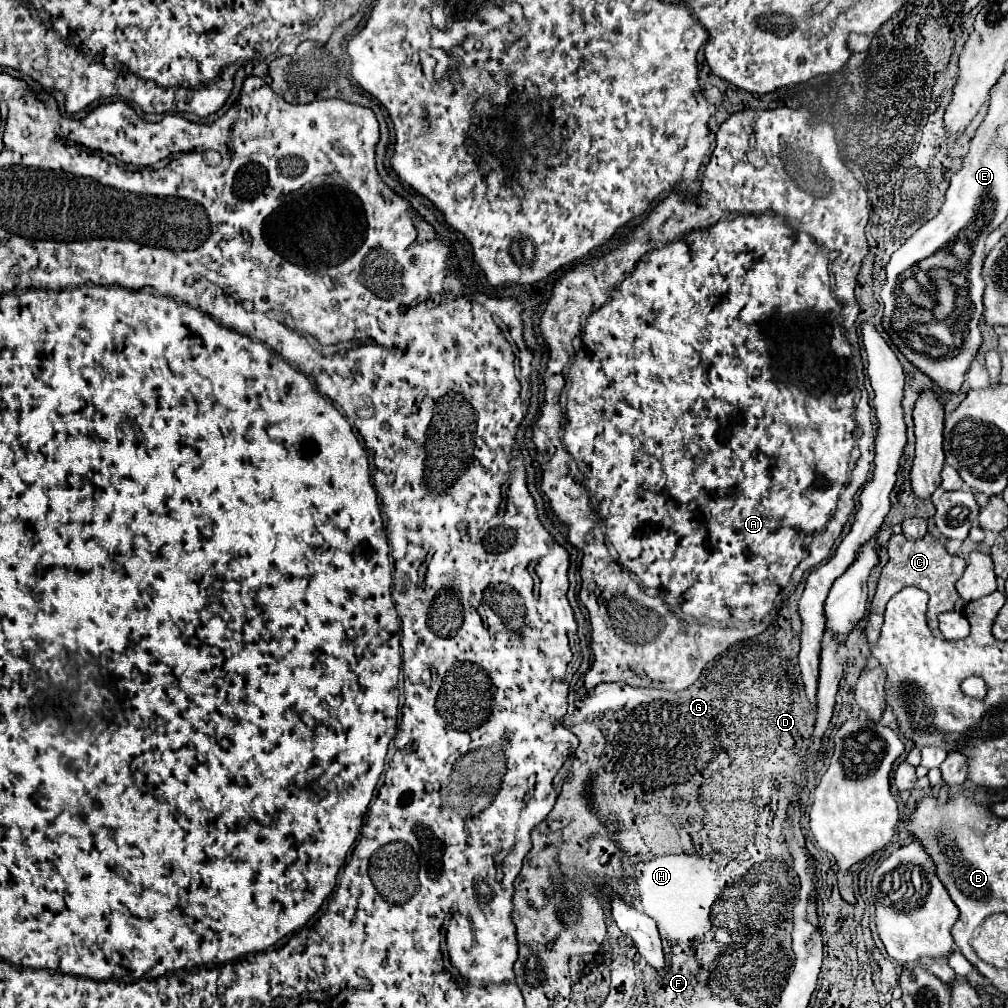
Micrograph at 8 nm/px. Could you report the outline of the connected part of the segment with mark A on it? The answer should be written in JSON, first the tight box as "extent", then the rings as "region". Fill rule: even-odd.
{"extent":[533,107,878,691],"region":[[[777,107],[777,109],[767,109],[767,111],[751,111],[751,109],[747,109],[747,111],[739,111],[739,113],[733,113],[733,115],[729,115],[729,117],[727,117],[727,119],[725,119],[725,121],[723,121],[723,123],[721,123],[721,125],[719,125],[719,129],[717,129],[717,145],[715,145],[715,151],[713,151],[713,155],[711,155],[711,159],[709,159],[709,163],[707,163],[707,167],[705,167],[705,171],[703,171],[703,177],[701,177],[701,193],[699,193],[699,195],[695,195],[695,197],[693,197],[693,199],[689,199],[689,197],[683,197],[683,193],[671,193],[671,195],[669,195],[669,197],[667,197],[667,199],[665,199],[665,201],[661,201],[661,203],[659,203],[659,205],[657,205],[657,207],[655,207],[655,209],[653,209],[653,211],[651,211],[651,215],[649,215],[649,219],[647,219],[647,221],[645,221],[645,223],[641,223],[641,225],[639,225],[639,227],[637,227],[637,229],[635,229],[635,231],[633,231],[633,233],[631,233],[631,235],[629,235],[629,239],[627,239],[627,241],[625,241],[625,243],[623,243],[623,245],[619,245],[619,247],[617,247],[617,249],[613,249],[613,251],[609,251],[609,253],[607,253],[607,255],[603,255],[603,257],[597,257],[597,259],[591,259],[591,261],[587,261],[587,263],[585,263],[585,265],[577,265],[577,267],[575,267],[575,269],[571,269],[571,271],[567,271],[567,273],[565,273],[565,275],[563,275],[563,277],[561,277],[561,279],[559,279],[559,281],[557,281],[557,283],[555,283],[555,287],[553,287],[553,293],[551,293],[551,299],[549,299],[549,303],[547,303],[547,309],[545,309],[545,311],[543,311],[543,315],[541,315],[541,325],[539,325],[539,327],[541,327],[541,335],[543,335],[543,337],[545,337],[545,343],[547,343],[547,349],[549,349],[549,361],[547,361],[547,369],[545,369],[545,373],[543,373],[543,383],[545,383],[545,403],[543,403],[543,407],[541,407],[541,415],[539,415],[539,419],[537,419],[537,423],[535,423],[535,425],[533,425],[533,443],[535,443],[535,447],[537,447],[537,461],[539,461],[539,465],[541,465],[541,471],[543,471],[543,479],[541,479],[541,491],[543,491],[543,493],[545,493],[545,495],[547,495],[547,499],[549,499],[549,503],[551,503],[551,509],[553,509],[553,513],[555,513],[555,515],[557,515],[557,517],[559,517],[559,519],[561,519],[561,521],[563,521],[563,523],[565,523],[565,525],[569,525],[569,529],[567,529],[567,537],[569,537],[569,533],[573,533],[573,545],[575,545],[575,547],[577,547],[577,549],[581,549],[581,551],[583,551],[583,563],[581,563],[581,571],[579,571],[579,573],[581,573],[581,581],[583,581],[583,587],[581,587],[581,591],[579,591],[579,599],[581,599],[581,603],[583,603],[583,605],[585,605],[585,607],[587,607],[587,611],[589,611],[589,623],[591,623],[591,651],[593,651],[593,663],[591,663],[591,667],[589,667],[589,671],[587,671],[587,673],[585,673],[585,677],[583,677],[583,679],[585,679],[585,687],[587,687],[587,689],[591,689],[591,687],[595,687],[595,685],[599,685],[599,683],[613,683],[613,681],[623,681],[623,683],[627,683],[627,685],[631,685],[631,687],[655,687],[655,689],[667,689],[667,691],[683,691],[683,689],[687,689],[687,687],[689,687],[689,685],[693,685],[693,683],[695,683],[695,681],[697,681],[697,679],[699,679],[699,675],[701,675],[701,671],[703,671],[703,667],[705,667],[705,665],[707,665],[707,663],[709,663],[709,661],[713,661],[713,659],[715,659],[715,657],[719,657],[719,655],[721,655],[721,653],[723,653],[723,651],[725,651],[725,649],[729,649],[729,647],[731,647],[731,645],[735,645],[735,643],[737,643],[737,641],[741,641],[741,639],[749,639],[749,637],[753,637],[753,635],[759,635],[759,633],[763,633],[763,631],[765,631],[765,629],[767,629],[767,627],[769,627],[769,625],[770,625],[770,624],[772,624],[772,623],[773,623],[773,621],[774,621],[774,620],[775,620],[775,619],[776,619],[776,617],[777,617],[777,613],[778,613],[778,610],[779,610],[779,604],[780,604],[780,603],[781,603],[781,596],[782,596],[782,595],[781,595],[781,591],[783,591],[783,589],[785,589],[785,587],[787,587],[787,585],[798,585],[798,584],[799,584],[799,583],[800,583],[800,582],[801,582],[801,579],[802,579],[802,577],[803,577],[803,573],[805,573],[805,571],[807,571],[807,569],[811,569],[811,567],[817,567],[817,565],[819,565],[819,563],[821,563],[821,561],[823,561],[823,559],[827,559],[827,557],[829,557],[829,553],[831,553],[831,547],[833,547],[833,543],[835,543],[835,541],[837,541],[837,537],[839,537],[839,535],[841,535],[841,531],[843,531],[843,527],[845,527],[845,523],[847,523],[847,521],[849,521],[849,517],[851,517],[851,513],[853,513],[853,511],[855,511],[855,499],[853,499],[853,498],[854,498],[854,495],[855,495],[855,493],[856,493],[856,492],[857,492],[857,491],[859,491],[859,487],[861,487],[861,485],[863,485],[863,483],[867,483],[867,481],[869,481],[869,477],[871,477],[871,471],[873,471],[873,468],[874,468],[874,462],[873,462],[873,461],[874,461],[874,458],[875,458],[875,454],[874,454],[874,438],[875,438],[875,435],[876,435],[876,430],[877,430],[877,428],[878,428],[878,425],[877,425],[877,422],[876,422],[876,418],[875,418],[875,421],[871,421],[871,417],[870,417],[870,415],[871,415],[871,411],[869,411],[869,415],[863,415],[863,413],[857,413],[857,410],[855,410],[855,409],[856,409],[856,407],[857,407],[857,405],[859,405],[859,403],[858,403],[858,402],[859,402],[859,400],[860,400],[860,401],[861,401],[861,398],[860,398],[860,397],[863,397],[863,391],[865,391],[865,395],[867,395],[867,405],[869,405],[869,404],[868,404],[868,403],[869,403],[869,397],[868,397],[868,393],[867,393],[867,391],[866,391],[866,390],[865,390],[865,388],[864,388],[864,377],[865,377],[865,374],[864,374],[864,373],[863,373],[863,371],[864,371],[864,367],[863,367],[863,364],[862,364],[862,362],[854,362],[854,363],[853,363],[853,358],[854,358],[854,359],[855,359],[855,360],[856,360],[856,361],[861,361],[861,359],[860,359],[860,354],[859,354],[859,351],[857,351],[857,349],[853,349],[853,347],[852,347],[852,351],[853,351],[853,355],[851,355],[851,345],[849,345],[849,341],[847,341],[847,339],[845,339],[845,333],[843,333],[843,325],[841,325],[841,303],[839,303],[839,301],[843,301],[843,297],[851,297],[851,293],[855,293],[855,277],[857,277],[857,271],[859,271],[859,265],[861,265],[861,261],[863,261],[863,257],[865,257],[865,255],[867,255],[867,239],[865,239],[865,225],[867,225],[867,219],[869,219],[869,211],[867,211],[867,193],[865,193],[865,189],[863,189],[863,185],[861,185],[861,183],[859,183],[859,181],[857,181],[857,179],[855,179],[855,177],[853,177],[853,173],[851,173],[851,171],[849,171],[849,169],[847,169],[847,165],[845,165],[845,163],[843,163],[843,161],[841,161],[841,157],[839,157],[839,149],[837,149],[837,143],[835,143],[835,129],[833,129],[833,125],[831,125],[831,123],[829,123],[829,121],[817,121],[817,119],[815,119],[815,117],[813,117],[813,113],[811,113],[811,111],[809,111],[809,109],[791,109],[791,107]],[[721,211],[723,211],[723,213],[757,213],[757,215],[737,215],[737,217],[735,217],[735,219],[727,219],[727,221],[719,221],[719,217],[721,217]],[[785,217],[787,217],[787,219],[789,219],[789,221],[791,221],[791,219],[797,219],[797,221],[799,221],[799,227],[801,227],[801,231],[805,231],[805,233],[799,233],[799,231],[795,231],[795,229],[791,229],[791,227],[789,227],[789,225],[787,225],[787,221],[785,221]],[[687,229],[689,229],[689,231],[691,231],[691,229],[699,229],[699,231],[691,231],[691,233],[687,233],[687,235],[685,235],[685,237],[683,237],[683,239],[677,239],[677,237],[679,237],[679,235],[683,235],[683,233],[685,233],[685,231],[687,231]],[[655,241],[671,241],[671,245],[665,245],[665,247],[661,247],[661,249],[655,249],[655,251],[651,251],[651,253],[649,253],[649,249],[651,249],[651,243],[655,243]],[[576,337],[581,337],[581,347],[579,347],[579,350],[578,350],[578,351],[575,351],[575,355],[573,355],[573,357],[572,357],[572,359],[570,359],[570,360],[571,360],[571,362],[569,362],[569,363],[568,363],[568,364],[571,364],[571,365],[569,365],[569,370],[568,370],[568,371],[567,371],[567,372],[566,372],[566,373],[564,373],[564,369],[563,369],[563,367],[565,367],[565,365],[567,365],[567,357],[571,357],[571,349],[574,349],[574,347],[573,347],[573,344],[572,344],[572,342],[573,342],[573,340],[574,340],[574,339],[575,339],[575,338],[576,338]],[[559,389],[562,389],[562,391],[561,391],[561,393],[562,393],[562,392],[563,392],[563,390],[565,390],[565,392],[566,392],[566,403],[565,403],[565,405],[564,405],[564,406],[561,406],[561,407],[562,407],[562,408],[563,408],[563,413],[564,413],[564,417],[563,417],[563,418],[562,418],[562,419],[561,419],[561,430],[559,430],[559,395],[557,395],[557,393],[559,393]],[[572,462],[575,462],[575,463],[577,463],[577,469],[579,469],[579,473],[580,473],[580,474],[579,474],[579,476],[576,476],[576,477],[573,477],[573,478],[575,478],[575,479],[577,479],[577,480],[578,480],[578,481],[579,481],[579,483],[580,483],[580,485],[583,485],[583,487],[585,487],[585,489],[587,489],[587,491],[589,491],[589,496],[590,496],[590,502],[591,502],[591,505],[589,505],[589,497],[587,497],[587,493],[583,493],[583,489],[579,489],[579,485],[575,485],[575,481],[571,481],[571,471],[569,471],[569,470],[570,470],[570,464],[571,464],[571,463],[572,463]]]}

